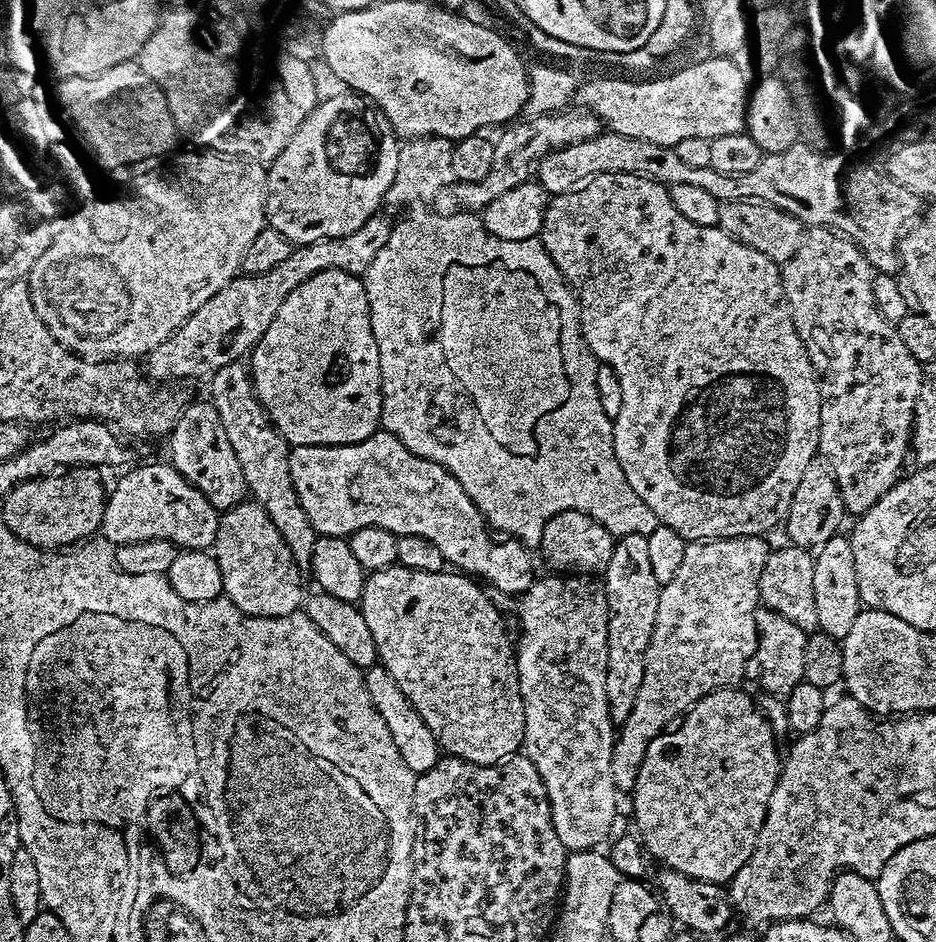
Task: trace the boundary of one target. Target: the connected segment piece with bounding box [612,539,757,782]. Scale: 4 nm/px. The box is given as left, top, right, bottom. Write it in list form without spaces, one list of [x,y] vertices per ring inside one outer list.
[[[743,539],[697,540],[685,543],[678,554],[678,562],[674,562],[674,570],[670,570],[670,574],[666,574],[666,578],[656,584],[654,610],[650,614],[650,634],[646,634],[646,650],[642,650],[642,679],[638,682],[638,690],[634,694],[634,706],[630,706],[630,714],[624,723],[624,731],[618,737],[620,745],[618,743],[615,745],[612,758],[612,775],[617,781],[631,781],[638,770],[638,762],[642,762],[642,754],[646,750],[650,738],[654,738],[654,734],[658,734],[664,729],[682,705],[707,692],[708,689],[714,688],[718,684],[735,681],[740,676],[740,666],[744,663],[746,655],[746,625],[749,623],[750,613],[754,608],[752,603],[752,576],[756,566],[757,553],[752,552],[752,548],[748,544],[751,543],[745,542]]]

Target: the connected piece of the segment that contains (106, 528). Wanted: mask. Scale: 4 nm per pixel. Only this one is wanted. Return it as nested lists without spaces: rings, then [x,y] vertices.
[[[163,463],[144,464],[141,468],[133,467],[128,470],[133,472],[125,471],[123,473],[125,476],[113,488],[111,485],[104,502],[99,535],[113,546],[165,540],[167,544],[174,544],[180,550],[203,552],[211,549],[216,543],[221,513],[217,512],[214,506],[210,506],[210,502],[206,502],[204,495],[190,482],[186,482],[182,474],[175,472],[171,463]]]

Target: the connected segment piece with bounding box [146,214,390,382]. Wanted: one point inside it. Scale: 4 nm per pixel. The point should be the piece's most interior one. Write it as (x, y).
(228, 326)

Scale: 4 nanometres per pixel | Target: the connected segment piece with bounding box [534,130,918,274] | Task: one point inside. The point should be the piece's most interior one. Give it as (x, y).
(822, 190)

